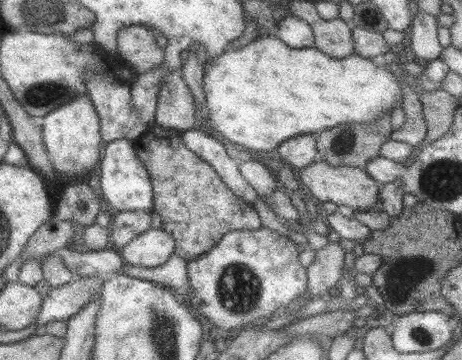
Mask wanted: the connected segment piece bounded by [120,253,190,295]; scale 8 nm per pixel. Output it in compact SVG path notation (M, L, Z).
M174 253L162 266L156 268L146 268L141 266L132 266L130 263L124 262L120 272L134 277L146 279L158 284L164 284L164 287L176 288L182 290L177 292L185 294L190 290L190 279L188 279L187 260L182 256Z

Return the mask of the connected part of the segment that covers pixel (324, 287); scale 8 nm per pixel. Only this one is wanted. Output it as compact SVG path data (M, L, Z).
M329 242L316 251L314 262L307 266L307 297L320 299L324 292L335 290L343 275L344 254L338 242Z

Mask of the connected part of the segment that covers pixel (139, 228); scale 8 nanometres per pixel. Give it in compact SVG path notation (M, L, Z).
M144 210L120 211L118 215L112 217L110 237L116 246L123 248L140 236L146 230L152 228L152 212Z

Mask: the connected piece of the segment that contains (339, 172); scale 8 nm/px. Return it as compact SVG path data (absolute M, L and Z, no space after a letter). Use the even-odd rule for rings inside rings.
M315 160L300 170L301 185L309 192L313 199L334 202L338 206L345 204L356 210L377 209L382 186L374 181L362 167L330 166L328 162Z

